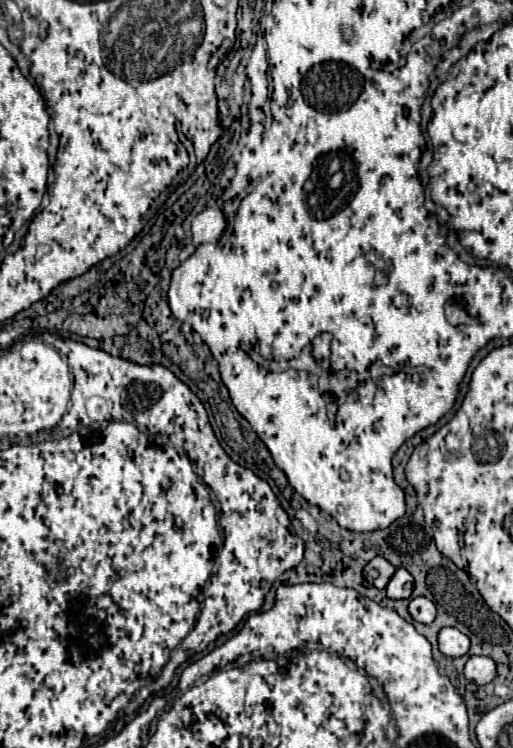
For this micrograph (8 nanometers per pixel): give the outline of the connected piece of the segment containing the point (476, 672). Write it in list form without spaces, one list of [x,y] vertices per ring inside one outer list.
[[[470,656],[464,668],[464,676],[478,686],[490,684],[496,678],[496,662],[488,656]]]

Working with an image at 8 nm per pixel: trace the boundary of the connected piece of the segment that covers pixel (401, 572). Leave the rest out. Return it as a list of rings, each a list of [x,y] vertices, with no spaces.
[[[398,568],[386,586],[386,594],[390,600],[410,598],[412,590],[414,590],[414,578],[406,568]]]

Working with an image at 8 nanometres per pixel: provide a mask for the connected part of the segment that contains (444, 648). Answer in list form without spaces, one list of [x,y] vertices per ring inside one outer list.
[[[442,628],[438,634],[438,648],[444,656],[464,656],[470,650],[470,638],[462,634],[458,628]]]

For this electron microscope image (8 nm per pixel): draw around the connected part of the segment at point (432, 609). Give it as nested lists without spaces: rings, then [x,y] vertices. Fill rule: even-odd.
[[[412,598],[408,612],[416,622],[422,622],[422,624],[430,624],[436,618],[436,606],[428,598]]]

